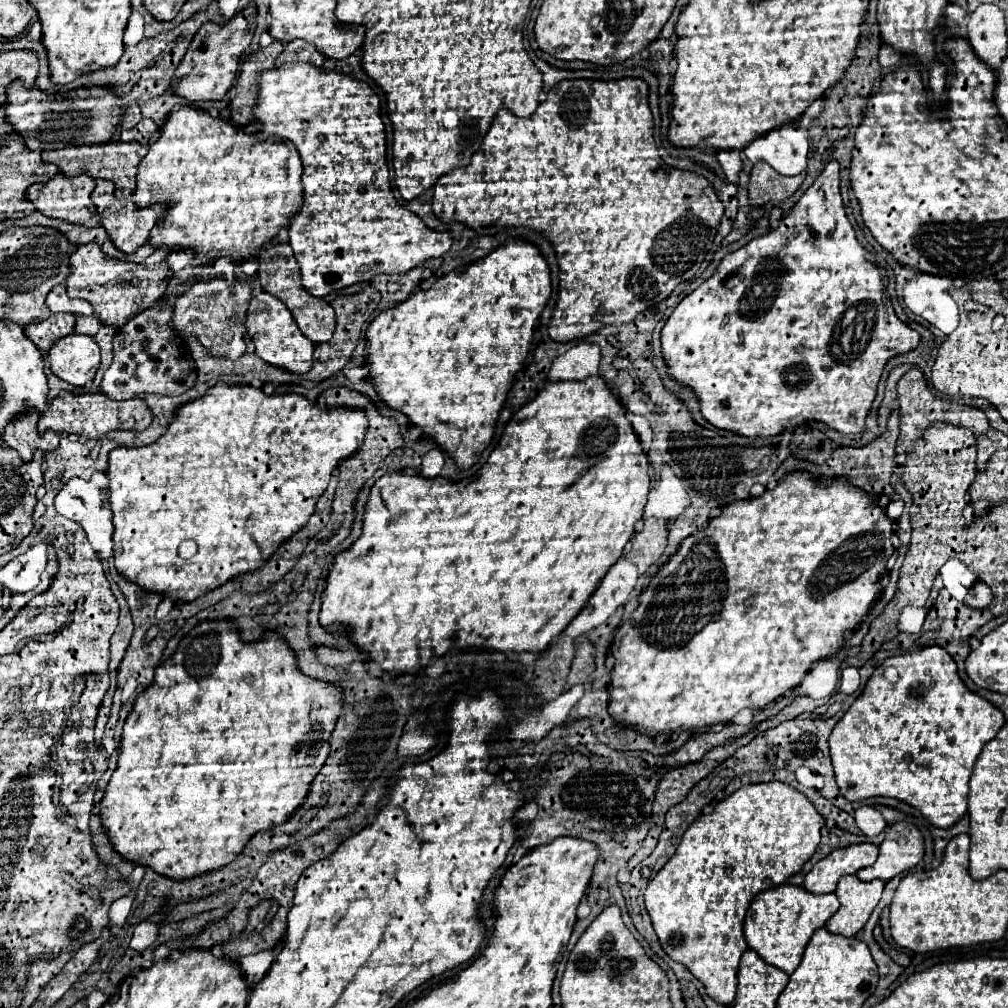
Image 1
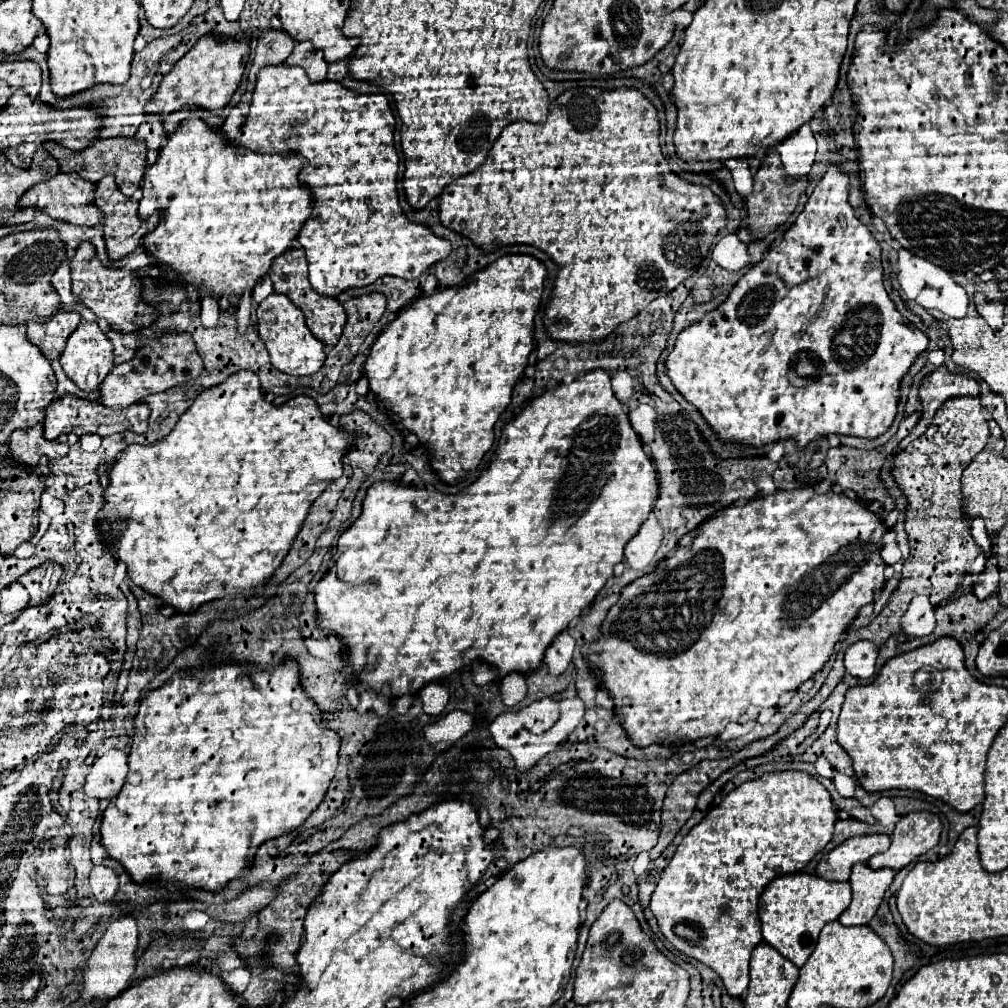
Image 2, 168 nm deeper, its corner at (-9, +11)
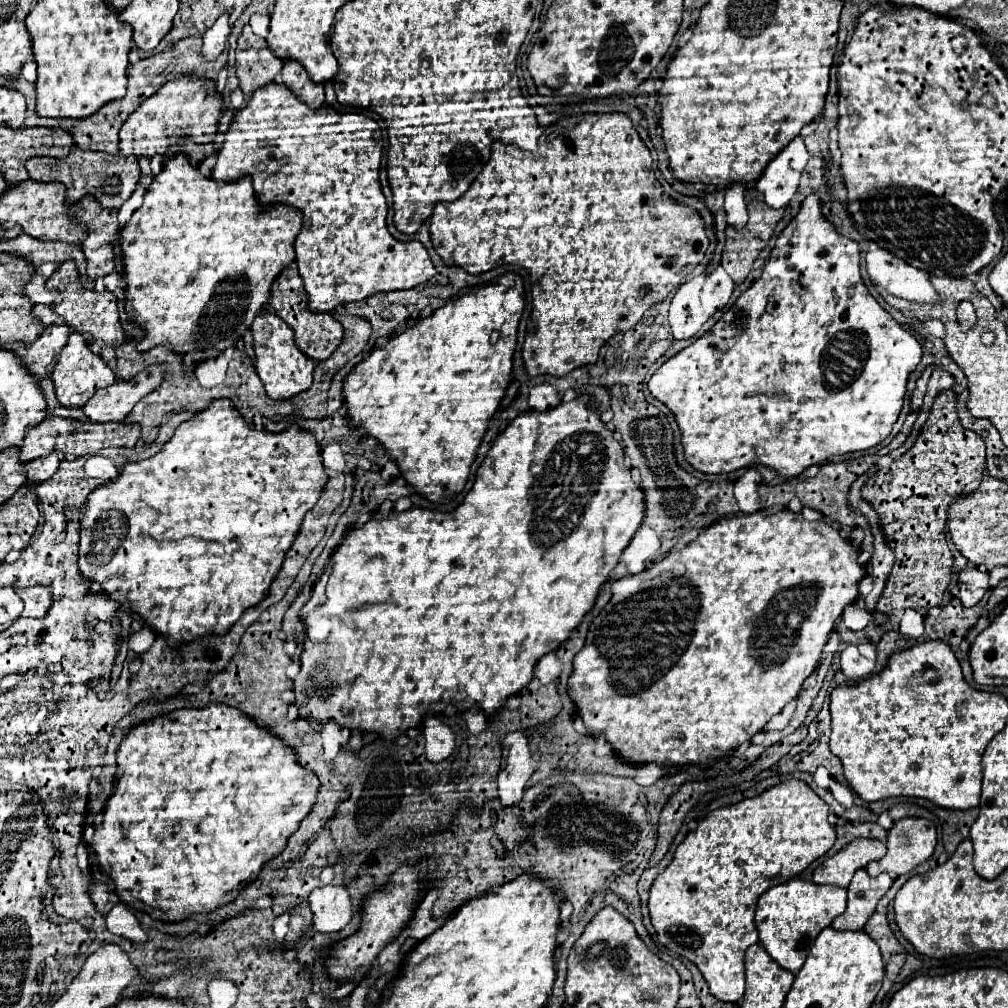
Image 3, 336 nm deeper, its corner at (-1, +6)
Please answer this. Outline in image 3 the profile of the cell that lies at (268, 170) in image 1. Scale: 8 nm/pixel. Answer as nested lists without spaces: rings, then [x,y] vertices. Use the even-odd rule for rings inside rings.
[[[184,152],[174,154],[164,164],[162,172],[154,176],[144,192],[144,204],[132,214],[130,224],[120,232],[126,312],[130,320],[140,324],[146,332],[138,350],[166,344],[174,352],[192,354],[192,360],[198,364],[222,354],[230,344],[238,342],[268,302],[274,278],[294,260],[294,240],[300,226],[302,214],[294,206],[262,206],[256,198],[252,178],[216,182],[214,178],[204,176],[198,166],[192,166]]]

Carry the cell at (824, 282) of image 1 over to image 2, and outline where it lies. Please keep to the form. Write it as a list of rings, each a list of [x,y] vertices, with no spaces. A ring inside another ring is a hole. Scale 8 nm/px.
[[[830,165],[828,173],[818,181],[812,195],[808,197],[804,211],[798,215],[794,225],[784,233],[780,245],[772,249],[770,253],[766,253],[766,257],[760,263],[748,269],[748,273],[734,285],[726,303],[706,313],[706,317],[700,323],[684,329],[676,339],[676,347],[666,357],[666,375],[670,377],[672,385],[688,403],[692,403],[702,413],[710,429],[724,443],[762,447],[768,443],[792,439],[798,449],[804,449],[810,441],[828,437],[832,433],[852,435],[852,437],[862,437],[862,439],[876,439],[878,435],[890,429],[896,417],[902,377],[908,373],[908,369],[918,359],[918,355],[926,351],[928,337],[920,329],[914,329],[912,325],[908,325],[906,319],[898,313],[898,309],[890,301],[882,283],[882,263],[878,259],[880,243],[872,237],[868,227],[856,219],[854,209],[848,203],[848,189],[850,189],[848,175],[840,173],[836,165]]]

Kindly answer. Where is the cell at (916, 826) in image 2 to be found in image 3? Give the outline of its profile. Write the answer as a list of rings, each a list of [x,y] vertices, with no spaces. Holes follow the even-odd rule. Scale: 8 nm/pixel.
[[[902,818],[888,830],[888,852],[882,860],[870,862],[866,872],[876,876],[880,872],[906,874],[920,862],[928,860],[936,846],[936,826],[924,818]]]

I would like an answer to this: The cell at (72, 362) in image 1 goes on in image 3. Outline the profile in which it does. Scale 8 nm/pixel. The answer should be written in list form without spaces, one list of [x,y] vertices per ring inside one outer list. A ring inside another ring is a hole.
[[[72,332],[70,338],[68,338],[68,344],[62,348],[62,354],[60,354],[58,364],[54,366],[52,380],[54,380],[56,398],[58,398],[60,404],[82,408],[98,388],[104,388],[104,386],[114,384],[116,382],[116,376],[114,376],[112,368],[104,362],[104,358],[98,356],[98,354],[94,354],[88,348],[88,344],[84,342],[84,336],[78,334],[78,332]]]

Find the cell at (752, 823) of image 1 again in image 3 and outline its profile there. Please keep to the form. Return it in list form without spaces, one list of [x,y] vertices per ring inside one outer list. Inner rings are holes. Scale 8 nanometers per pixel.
[[[786,780],[754,798],[710,812],[694,832],[688,832],[684,842],[676,848],[674,860],[654,880],[648,908],[658,942],[694,962],[718,1000],[738,1002],[744,994],[744,952],[758,942],[758,930],[754,926],[758,896],[766,892],[770,884],[776,886],[794,878],[832,848],[836,832],[828,818],[828,804],[816,796],[804,780]]]

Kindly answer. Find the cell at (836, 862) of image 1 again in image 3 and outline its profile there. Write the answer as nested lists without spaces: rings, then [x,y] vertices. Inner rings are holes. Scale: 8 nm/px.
[[[852,840],[834,856],[826,858],[814,870],[816,884],[834,884],[846,888],[852,880],[852,874],[858,868],[864,868],[872,860],[880,860],[886,854],[886,844],[882,840]]]

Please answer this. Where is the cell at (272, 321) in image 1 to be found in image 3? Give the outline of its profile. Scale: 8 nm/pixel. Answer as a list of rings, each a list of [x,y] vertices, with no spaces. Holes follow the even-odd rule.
[[[262,312],[252,322],[254,332],[254,350],[256,350],[256,372],[264,382],[266,394],[274,400],[286,400],[298,392],[304,392],[312,384],[314,360],[302,354],[294,342],[294,330],[272,312]]]

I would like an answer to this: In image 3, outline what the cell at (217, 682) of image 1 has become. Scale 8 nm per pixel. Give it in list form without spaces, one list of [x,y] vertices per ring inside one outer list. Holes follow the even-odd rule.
[[[208,704],[202,708],[182,708],[170,714],[170,720],[162,718],[150,718],[146,722],[140,722],[128,730],[124,740],[120,742],[118,748],[118,772],[116,772],[116,784],[114,792],[106,802],[104,810],[104,820],[96,826],[92,842],[94,842],[94,852],[98,854],[98,864],[104,872],[108,872],[116,884],[116,894],[122,902],[128,904],[128,896],[134,900],[140,900],[152,908],[160,908],[162,914],[152,914],[158,920],[174,922],[174,920],[184,920],[192,912],[210,912],[216,910],[218,906],[224,906],[232,902],[242,886],[258,876],[262,870],[264,862],[270,858],[278,856],[288,838],[298,830],[300,822],[310,814],[310,810],[316,804],[320,780],[314,772],[306,770],[298,758],[296,752],[272,732],[268,726],[260,726],[254,722],[254,718],[248,718],[246,714],[240,714],[240,710],[232,706],[220,704]]]

